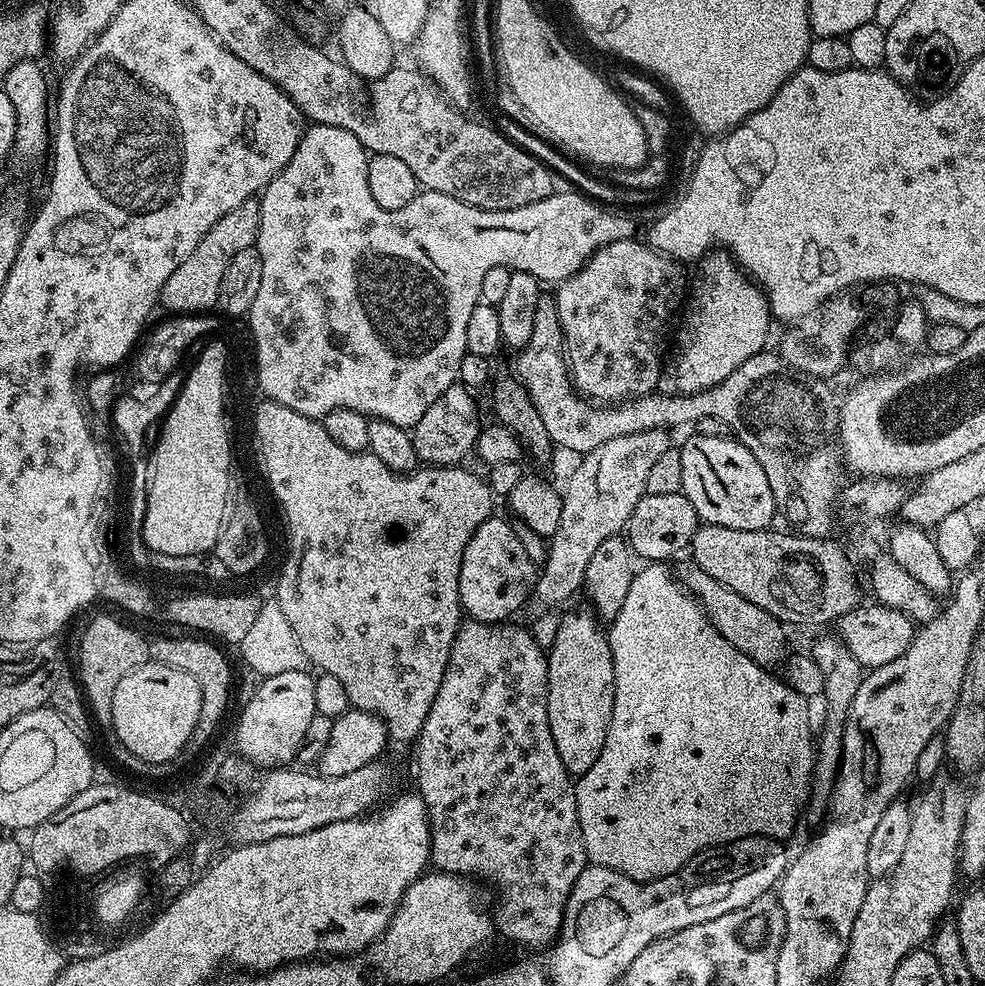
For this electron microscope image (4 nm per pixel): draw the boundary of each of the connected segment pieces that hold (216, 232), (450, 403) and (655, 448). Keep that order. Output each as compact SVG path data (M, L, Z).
M253 198L242 206L230 210L208 231L206 238L194 246L194 254L166 278L166 286L162 286L159 303L165 304L172 314L204 314L215 309L218 298L218 288L221 285L222 274L226 271L231 258L238 250L255 245L260 221L260 201Z
M457 382L450 385L422 414L422 418L411 429L417 461L424 466L456 466L464 455L476 447L476 439L482 427L480 412L471 391Z
M651 428L638 433L622 434L622 438L610 438L610 442L602 442L592 452L583 453L580 465L568 476L568 485L563 485L562 518L558 522L558 530L547 541L548 560L542 565L542 571L537 575L536 587L530 597L531 603L537 604L540 610L556 610L559 604L564 604L584 586L584 575L590 557L598 550L606 538L623 533L628 526L630 514L634 514L634 506L645 496L644 487L654 461L661 454L666 454L670 447L669 433L663 428Z

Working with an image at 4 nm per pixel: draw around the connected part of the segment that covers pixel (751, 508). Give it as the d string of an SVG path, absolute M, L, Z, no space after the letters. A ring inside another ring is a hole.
M690 435L678 451L682 460L682 486L680 491L694 506L697 517L703 523L726 526L730 530L768 530L773 527L772 519L777 519L778 509L774 502L774 494L770 490L770 482L766 482L766 470L758 466L758 458L746 450L739 440L731 435L704 437Z

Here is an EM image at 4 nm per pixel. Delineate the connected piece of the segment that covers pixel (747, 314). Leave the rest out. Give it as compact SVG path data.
M712 250L707 254L700 257L698 263L695 265L696 268L696 276L691 277L690 280L690 291L686 296L686 303L682 308L682 317L684 316L684 321L680 324L680 329L675 329L674 332L674 340L676 336L676 357L672 360L672 365L667 365L666 368L666 384L668 380L668 388L667 391L672 394L679 394L682 396L688 396L691 392L701 392L702 390L706 390L707 388L713 388L718 382L722 382L726 378L730 376L730 374L734 374L734 370L738 366L742 366L742 362L746 362L746 358L754 358L754 354L758 354L759 352L765 351L766 345L764 344L768 340L768 320L770 321L770 313L768 310L768 300L764 296L764 290L760 287L759 284L753 282L746 275L743 268L740 267L739 264L736 263L735 260L732 259L729 253L723 250Z

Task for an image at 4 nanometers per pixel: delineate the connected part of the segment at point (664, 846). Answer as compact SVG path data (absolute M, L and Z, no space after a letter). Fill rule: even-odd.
M652 562L644 569L637 571L630 582L630 590L626 593L626 602L622 602L622 610L618 610L618 614L610 621L610 627L607 629L608 641L610 642L610 654L614 662L614 710L610 718L610 726L606 730L606 746L602 746L602 754L598 754L598 762L594 762L594 766L590 766L590 770L586 770L586 774L582 774L575 781L576 789L576 809L578 810L578 822L582 830L582 842L584 849L588 855L589 861L593 864L601 864L607 868L618 870L622 874L626 874L630 878L639 880L657 880L666 874L674 874L680 871L680 867L688 860L693 860L697 854L703 852L705 848L714 848L717 844L728 844L732 840L740 840L743 836L771 836L773 840L781 842L787 841L787 836L796 828L796 819L801 819L802 809L806 804L806 797L810 792L810 781L812 778L812 762L814 759L814 724L808 721L808 704L809 701L802 694L798 694L783 679L780 680L769 669L758 666L746 654L742 654L742 650L738 650L734 646L730 646L730 642L726 642L726 638L722 638L722 634L708 621L708 616L704 613L700 606L700 601L691 595L687 588L679 579L672 577L672 572L660 562Z

